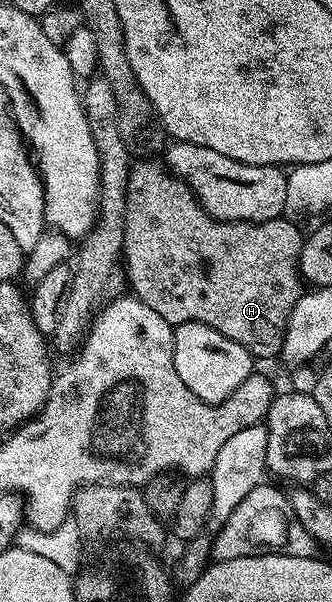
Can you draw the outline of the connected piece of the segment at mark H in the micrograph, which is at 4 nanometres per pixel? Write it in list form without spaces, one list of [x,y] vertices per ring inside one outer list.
[[[141,157],[130,166],[127,177],[127,189],[125,190],[125,245],[123,248],[123,265],[125,261],[125,271],[129,274],[129,283],[133,286],[132,294],[143,305],[151,305],[163,321],[176,329],[184,323],[202,323],[243,345],[249,354],[258,360],[269,359],[280,356],[283,337],[287,329],[287,321],[291,317],[291,309],[295,309],[297,300],[303,294],[303,280],[299,274],[299,257],[301,256],[301,244],[303,242],[303,231],[300,231],[288,217],[280,219],[268,219],[262,223],[228,223],[222,219],[213,219],[201,207],[201,202],[197,200],[197,194],[192,187],[187,186],[182,179],[176,178],[172,171],[164,162],[153,157]]]

